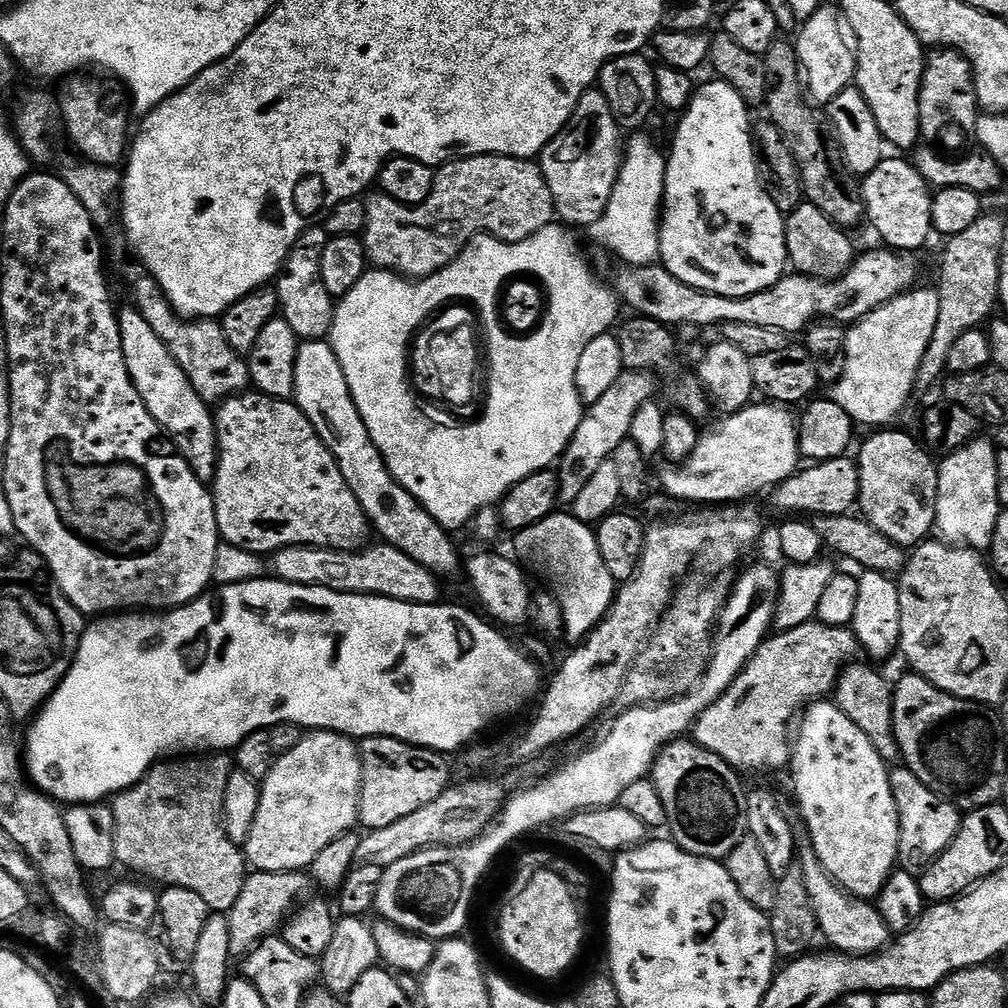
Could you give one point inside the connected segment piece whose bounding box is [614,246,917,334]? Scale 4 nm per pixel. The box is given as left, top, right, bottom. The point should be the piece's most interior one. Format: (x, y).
(795, 302)

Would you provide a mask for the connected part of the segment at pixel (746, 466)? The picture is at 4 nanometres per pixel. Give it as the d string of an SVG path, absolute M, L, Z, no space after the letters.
M753 402L746 408L741 408L739 412L733 412L723 417L724 421L721 424L713 426L709 432L705 431L700 437L700 441L694 446L694 450L689 452L687 456L683 457L679 462L672 462L669 468L664 468L660 472L660 484L665 493L673 501L679 502L679 500L693 500L693 505L696 506L728 506L733 502L743 501L745 498L752 498L755 492L760 492L763 488L767 490L775 489L777 484L783 482L786 478L790 478L798 470L798 465L801 463L802 457L798 451L798 420L795 415L791 416L787 407L781 406L775 402Z

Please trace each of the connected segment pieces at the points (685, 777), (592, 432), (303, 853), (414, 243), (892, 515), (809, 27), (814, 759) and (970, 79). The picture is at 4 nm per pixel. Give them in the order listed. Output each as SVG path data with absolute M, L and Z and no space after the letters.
M677 738L656 755L650 779L666 806L666 828L672 831L674 843L695 856L727 861L730 850L744 840L748 830L744 813L748 798L741 773L695 740Z
M626 370L598 398L598 402L587 405L586 415L581 420L574 438L568 443L568 449L558 461L558 475L560 477L560 504L570 506L578 494L582 494L582 489L586 482L590 482L590 477L597 472L598 466L602 466L607 460L612 458L614 450L632 435L634 426L634 414L643 404L649 403L656 392L656 380L652 372L633 372Z
M313 731L305 735L290 751L275 757L272 769L267 778L262 781L260 790L260 805L258 814L254 818L254 826L250 830L250 838L242 845L242 851L247 863L257 872L299 872L311 869L314 858L325 846L330 846L334 838L338 838L343 832L353 831L357 827L360 818L360 782L362 780L362 762L360 761L360 750L357 741L350 736L343 736L341 732Z
M465 156L449 160L436 172L436 181L426 202L409 206L376 190L364 200L364 252L373 269L394 272L405 278L432 276L449 264L456 253L477 234L494 236L507 244L522 242L548 227L556 216L554 198L539 163L513 156Z
M876 430L860 448L859 511L890 542L911 550L933 535L938 494L938 464L933 453L908 432Z
M835 7L832 8L819 8L810 19L803 21L795 37L797 40L794 40L796 56L800 60L802 76L806 81L807 95L820 106L826 106L831 100L838 98L842 90L853 87L856 78L856 49L846 31L841 13Z
M821 698L803 709L799 721L800 733L795 733L792 745L790 773L800 812L804 815L806 835L811 840L825 872L853 898L879 897L882 886L897 867L900 827L898 806L890 786L889 765L874 750L874 742L842 714L834 702Z
M936 50L927 57L924 65L924 77L920 80L918 94L918 114L920 115L920 134L925 141L936 142L947 130L948 124L961 128L967 134L975 130L977 116L982 112L976 87L972 64L960 52L951 50Z

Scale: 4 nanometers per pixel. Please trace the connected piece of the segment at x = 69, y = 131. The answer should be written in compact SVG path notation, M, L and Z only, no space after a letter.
M68 78L63 81L64 84L60 88L60 100L58 96L58 116L61 116L64 119L64 132L68 135L68 140L73 144L74 147L77 148L79 155L83 157L83 159L87 160L89 164L107 164L109 166L116 166L121 163L125 159L126 149L130 144L130 132L128 136L128 108L130 112L130 93L127 88L124 87L123 84L120 83L119 80L115 78L104 78L108 80L100 81L100 80L76 80L80 78Z

